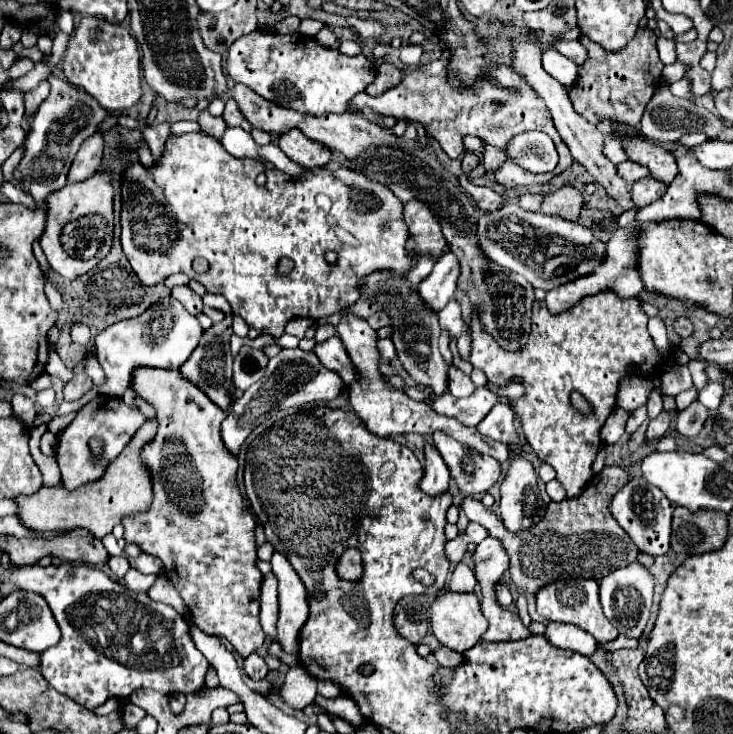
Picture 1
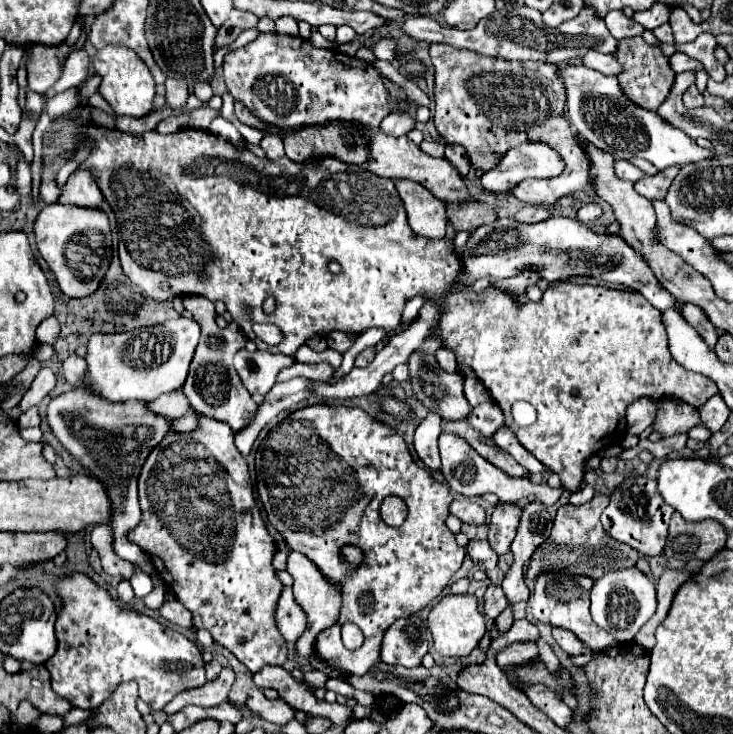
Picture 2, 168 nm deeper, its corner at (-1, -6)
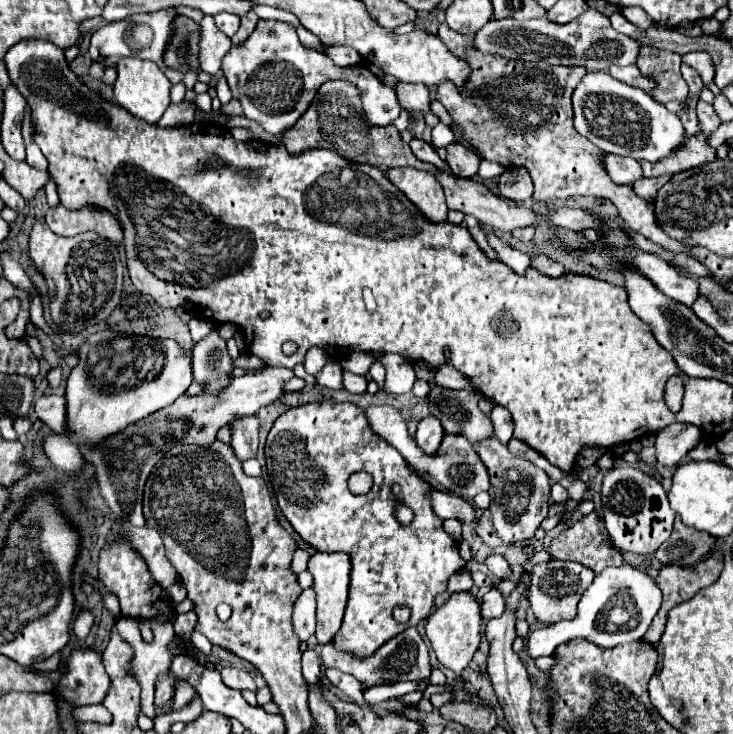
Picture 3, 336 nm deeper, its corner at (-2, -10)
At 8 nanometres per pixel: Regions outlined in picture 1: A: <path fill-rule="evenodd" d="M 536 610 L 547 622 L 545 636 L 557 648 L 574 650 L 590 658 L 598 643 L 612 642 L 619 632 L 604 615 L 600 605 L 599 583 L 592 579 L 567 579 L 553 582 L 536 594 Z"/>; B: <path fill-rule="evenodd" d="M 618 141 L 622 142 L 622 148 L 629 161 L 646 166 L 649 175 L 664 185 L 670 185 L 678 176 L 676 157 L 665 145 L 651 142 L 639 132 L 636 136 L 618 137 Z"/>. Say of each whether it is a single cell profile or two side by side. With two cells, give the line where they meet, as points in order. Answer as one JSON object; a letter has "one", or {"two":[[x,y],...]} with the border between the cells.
{"A":{"two":[[547,623],[556,621],[577,625],[585,629],[597,643]]},"B":"one"}

